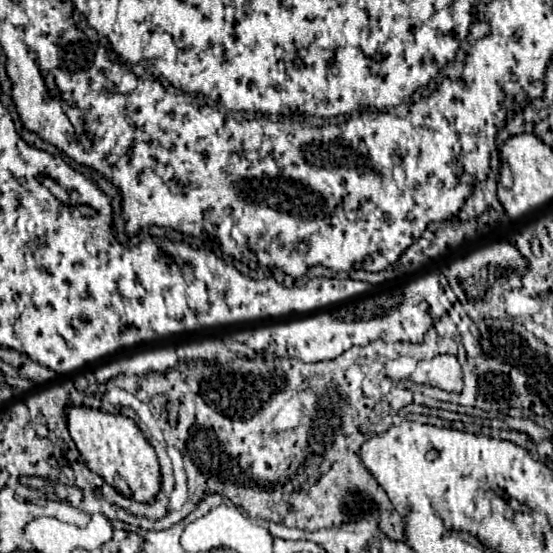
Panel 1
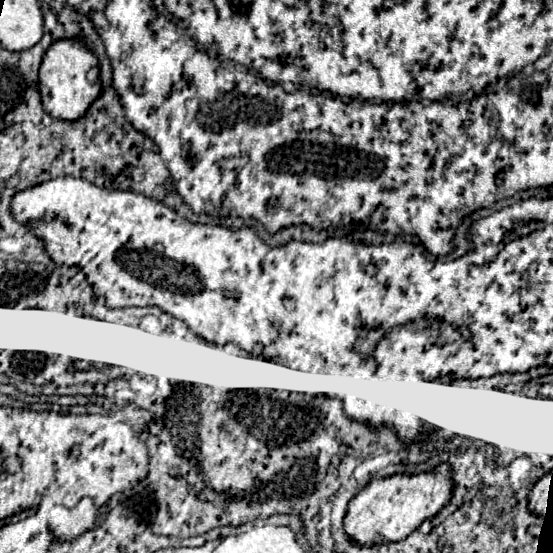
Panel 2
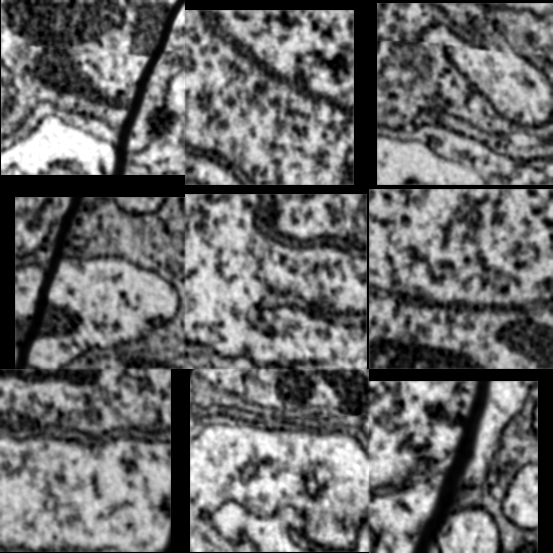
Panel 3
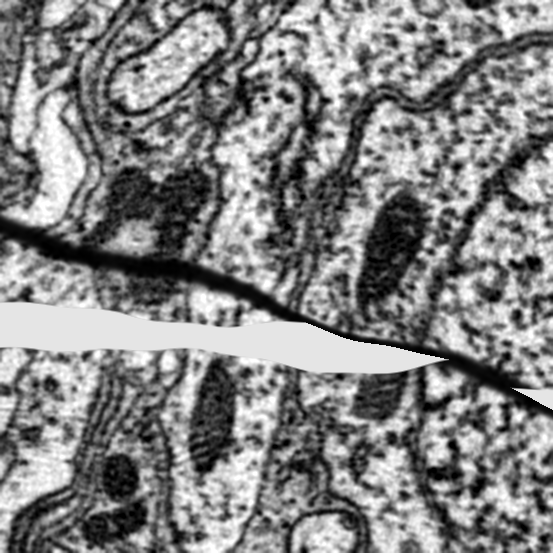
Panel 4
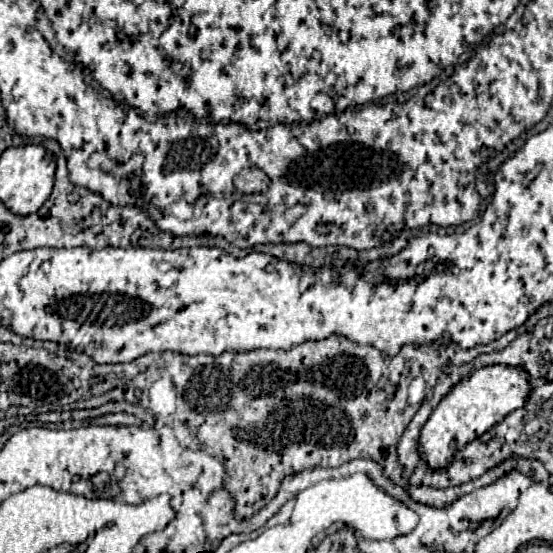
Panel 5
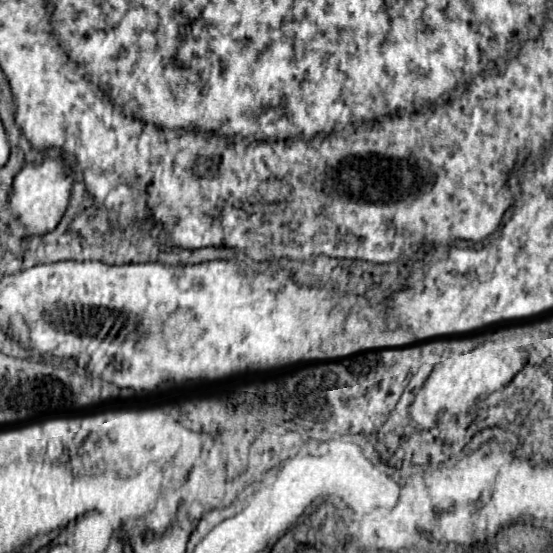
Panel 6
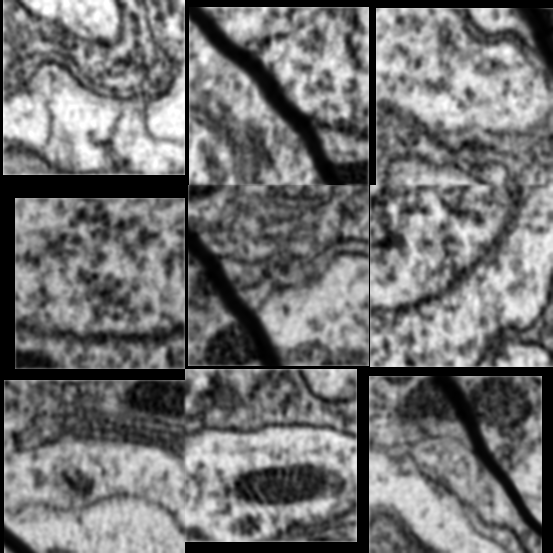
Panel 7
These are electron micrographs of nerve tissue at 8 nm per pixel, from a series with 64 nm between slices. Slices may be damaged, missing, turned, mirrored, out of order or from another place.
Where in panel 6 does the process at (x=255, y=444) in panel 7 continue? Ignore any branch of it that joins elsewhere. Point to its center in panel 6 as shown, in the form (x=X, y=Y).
(x=128, y=324)

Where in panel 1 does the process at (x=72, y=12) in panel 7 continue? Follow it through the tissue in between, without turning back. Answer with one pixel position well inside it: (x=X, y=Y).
(x=108, y=444)

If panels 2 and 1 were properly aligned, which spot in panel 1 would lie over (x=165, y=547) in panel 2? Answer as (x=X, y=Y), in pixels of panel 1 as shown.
(x=319, y=537)

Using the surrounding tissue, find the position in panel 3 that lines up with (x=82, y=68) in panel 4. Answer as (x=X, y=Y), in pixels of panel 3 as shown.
(x=517, y=148)

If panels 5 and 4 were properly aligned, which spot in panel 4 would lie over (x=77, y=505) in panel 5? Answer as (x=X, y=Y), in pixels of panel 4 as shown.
(x=12, y=422)

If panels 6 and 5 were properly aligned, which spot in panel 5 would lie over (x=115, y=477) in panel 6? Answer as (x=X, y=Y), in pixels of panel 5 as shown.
(x=135, y=496)

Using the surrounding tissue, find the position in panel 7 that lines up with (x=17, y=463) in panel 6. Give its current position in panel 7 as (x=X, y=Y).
(x=136, y=502)

